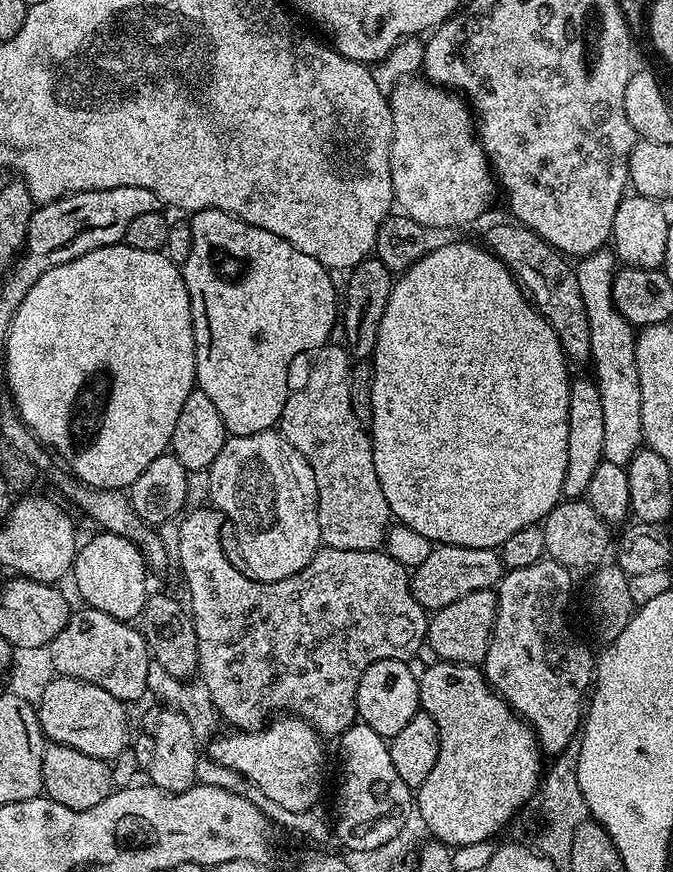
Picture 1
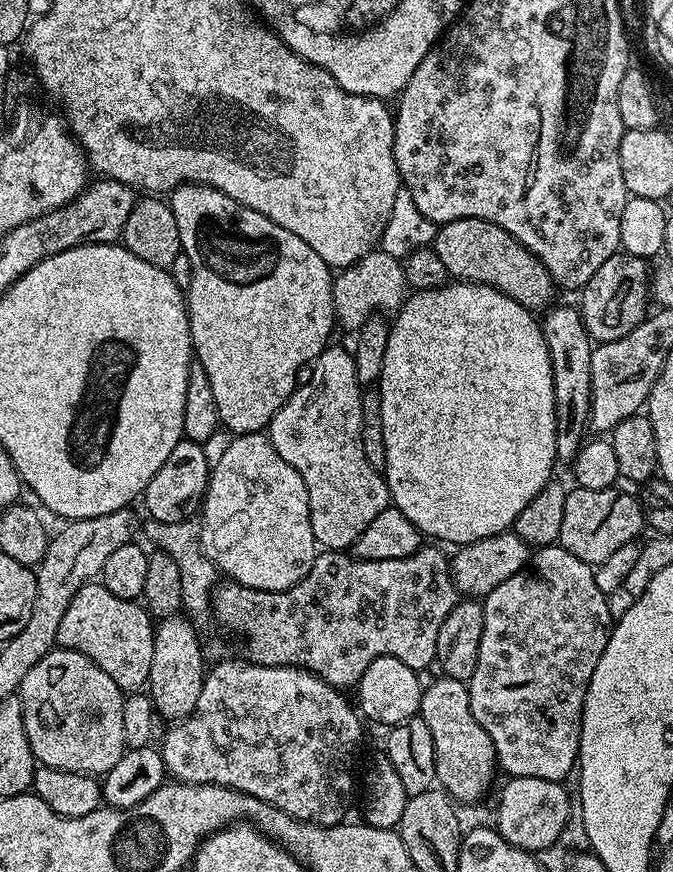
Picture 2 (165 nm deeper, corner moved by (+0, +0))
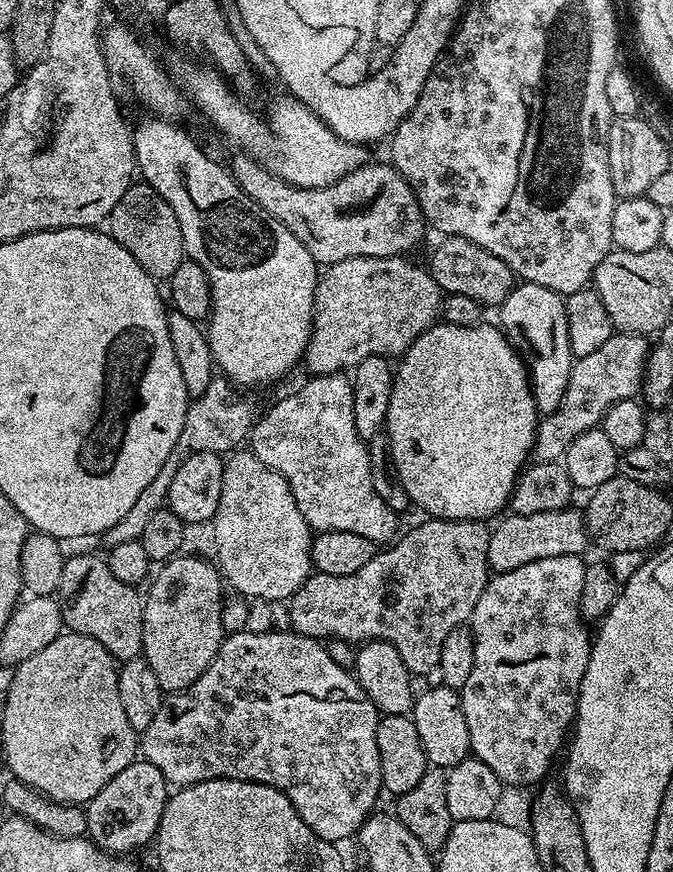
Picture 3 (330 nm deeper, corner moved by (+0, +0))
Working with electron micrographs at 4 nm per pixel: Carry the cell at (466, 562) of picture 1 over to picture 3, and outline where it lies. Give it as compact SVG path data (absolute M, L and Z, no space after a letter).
M576 506L548 510L546 514L508 514L504 518L497 528L491 529L488 538L488 566L493 573L518 570L518 566L526 566L526 562L538 562L542 558L580 556L583 548L590 544L590 533L583 511L579 507L576 509Z

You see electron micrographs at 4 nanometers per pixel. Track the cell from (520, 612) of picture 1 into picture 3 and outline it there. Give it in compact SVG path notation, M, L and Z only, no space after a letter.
M559 556L558 558L542 558L538 562L526 562L526 566L518 566L518 570L495 573L482 590L482 598L478 598L478 606L474 606L474 614L470 621L474 638L474 670L470 670L470 678L466 678L463 688L459 689L460 709L464 711L466 730L470 730L471 755L490 766L490 769L494 770L494 774L505 786L512 785L523 788L539 785L541 783L539 780L551 770L552 763L555 762L556 755L560 752L560 747L562 747L562 752L569 739L570 729L576 718L576 703L580 697L582 678L586 674L586 666L590 662L593 642L589 625L580 617L584 566L585 561L580 556Z

